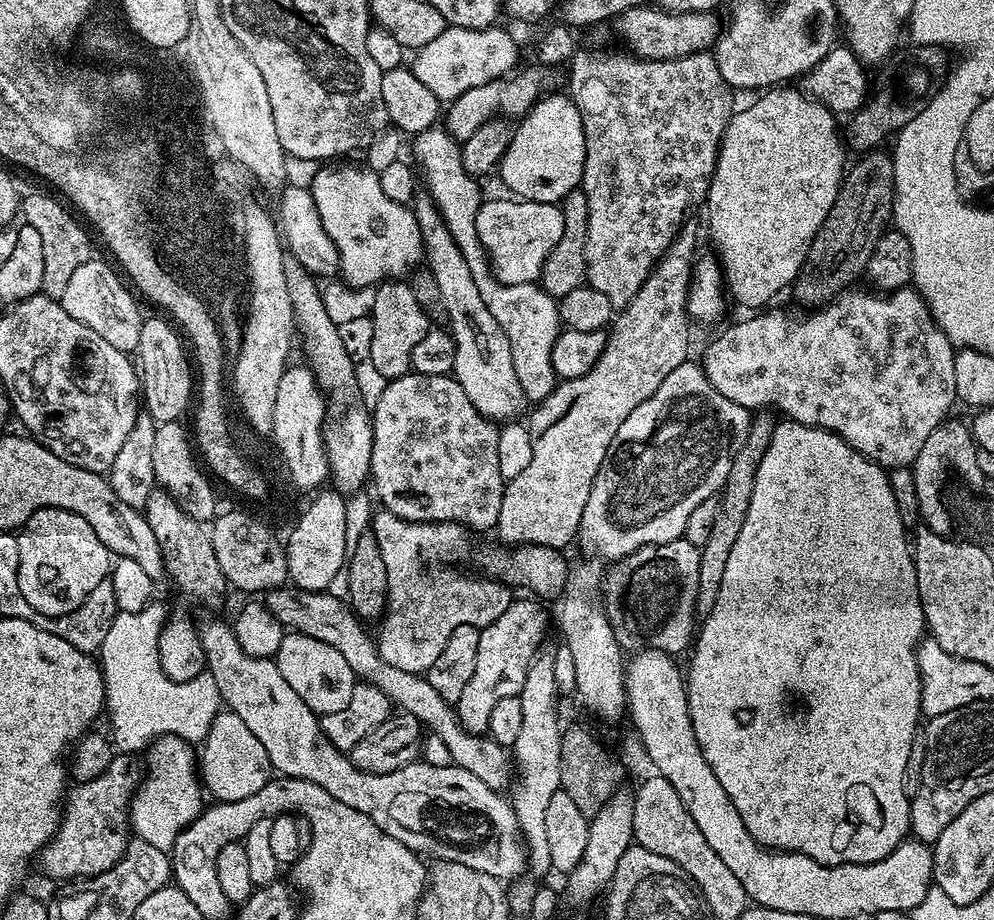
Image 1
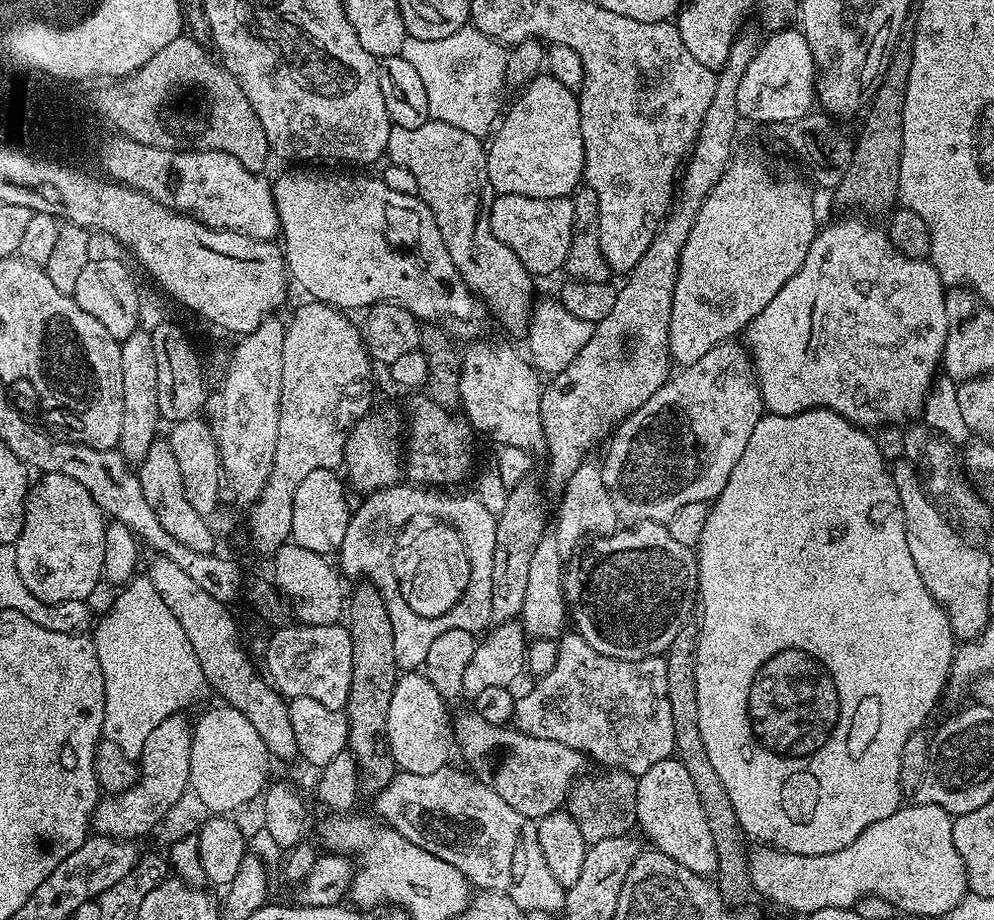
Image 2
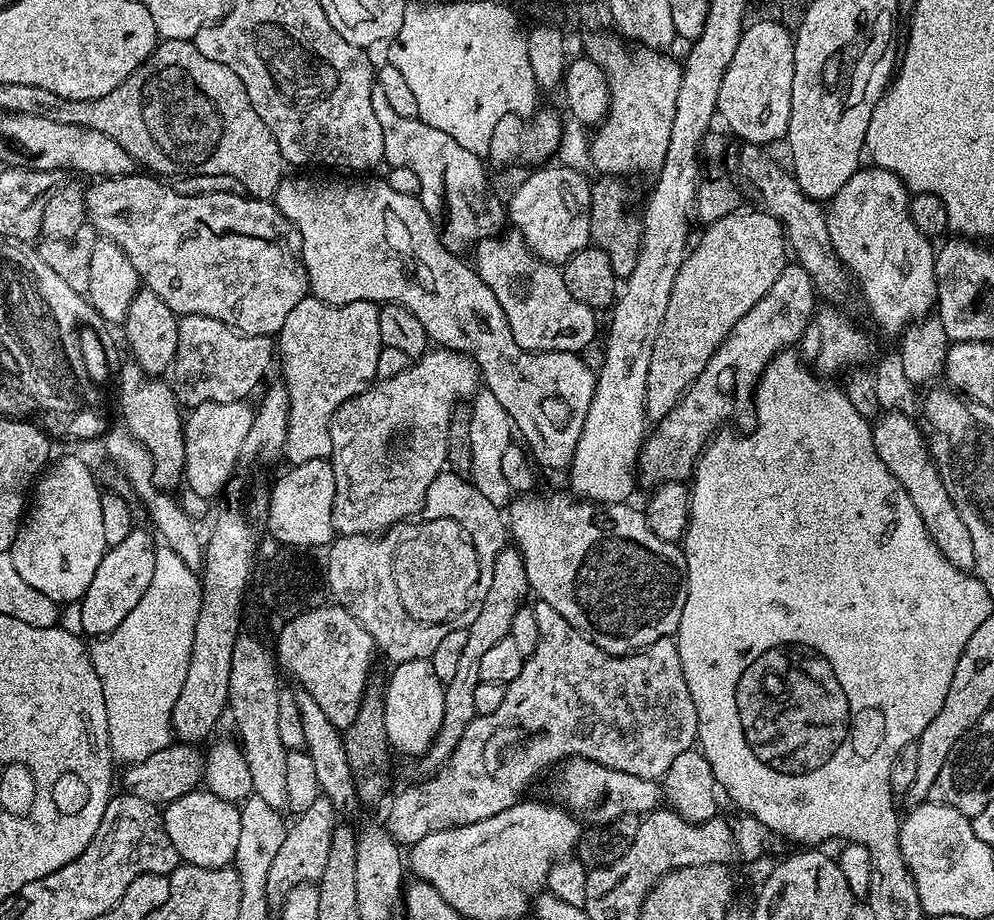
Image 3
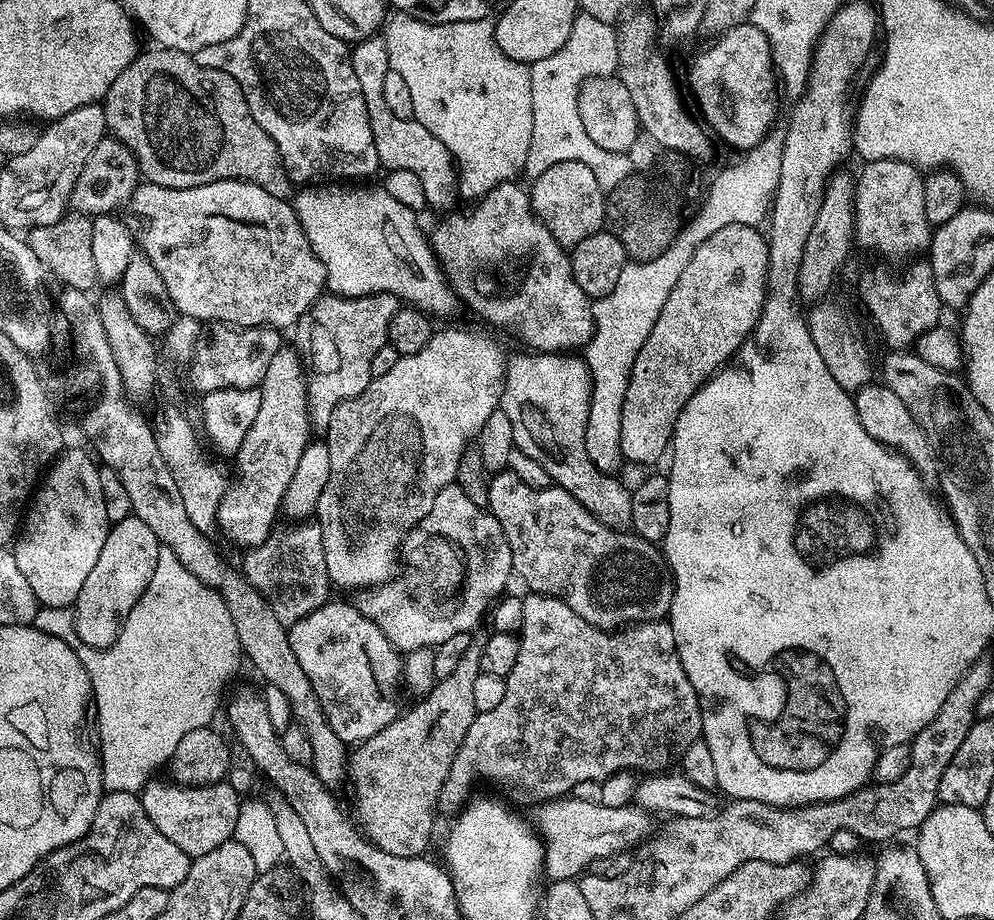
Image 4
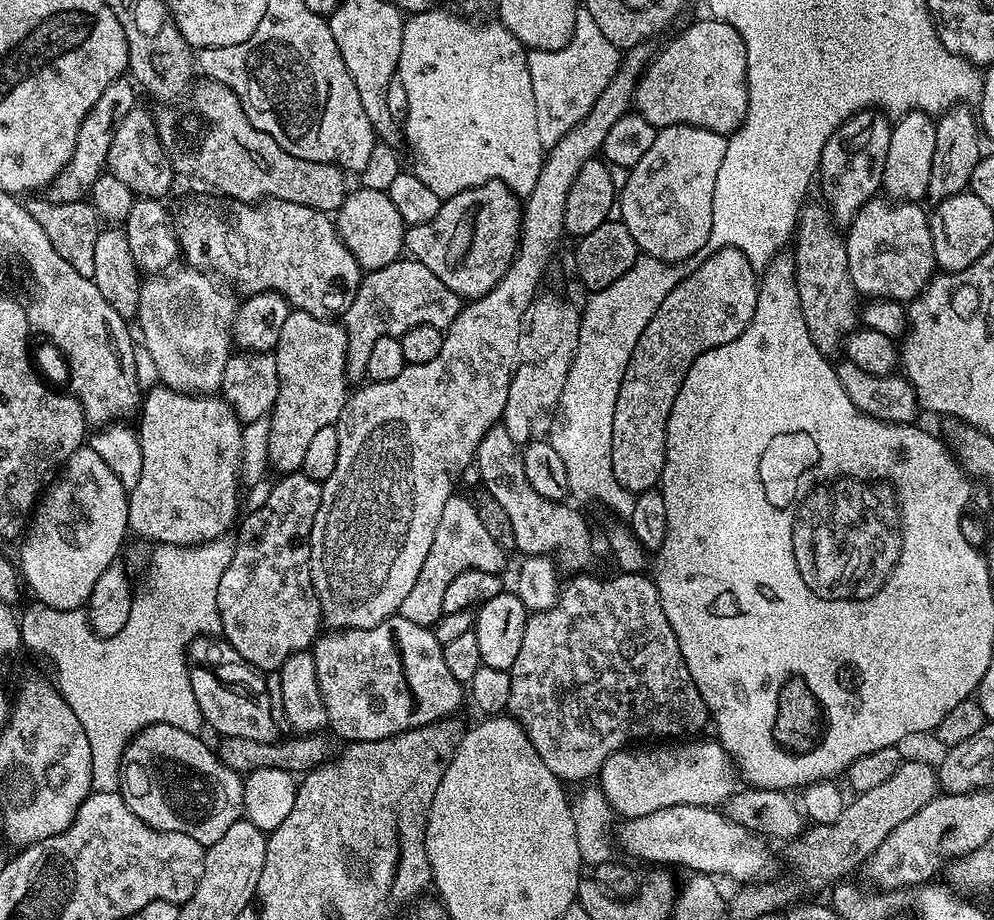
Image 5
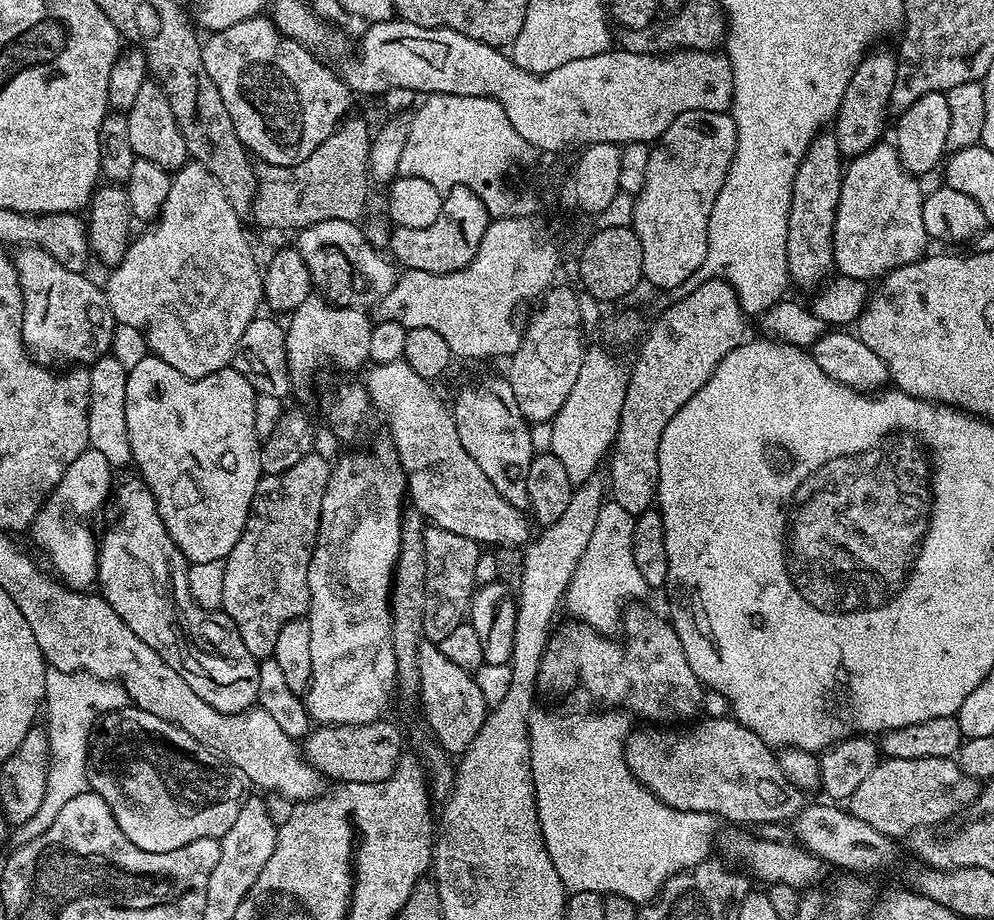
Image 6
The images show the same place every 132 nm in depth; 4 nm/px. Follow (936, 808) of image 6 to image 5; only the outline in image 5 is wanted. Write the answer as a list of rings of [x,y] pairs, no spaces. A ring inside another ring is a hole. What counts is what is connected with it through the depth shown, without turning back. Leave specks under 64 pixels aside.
[[[905,759],[897,772],[872,790],[853,795],[845,803],[841,817],[833,824],[817,824],[805,827],[794,840],[787,841],[788,860],[800,876],[813,880],[818,887],[827,889],[843,881],[852,871],[859,869],[872,856],[890,832],[897,829],[906,818],[911,818],[926,806],[926,802],[938,795],[938,772],[924,760]]]

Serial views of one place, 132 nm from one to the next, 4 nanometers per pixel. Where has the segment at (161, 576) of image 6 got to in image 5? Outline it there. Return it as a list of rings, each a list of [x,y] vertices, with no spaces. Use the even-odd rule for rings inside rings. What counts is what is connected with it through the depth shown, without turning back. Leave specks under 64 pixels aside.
[[[201,638],[193,642],[190,656],[196,659],[197,668],[189,671],[190,686],[198,702],[198,710],[204,716],[204,724],[214,731],[221,732],[221,737],[237,736],[250,738],[263,744],[269,743],[278,736],[278,726],[274,714],[270,714],[270,694],[266,690],[264,676],[241,660],[238,650],[234,650],[223,638]]]

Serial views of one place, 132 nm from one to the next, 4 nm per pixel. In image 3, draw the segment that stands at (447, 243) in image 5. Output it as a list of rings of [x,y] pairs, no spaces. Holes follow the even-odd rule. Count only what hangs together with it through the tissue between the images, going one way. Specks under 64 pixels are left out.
[[[509,231],[499,238],[483,240],[475,245],[476,260],[474,267],[476,272],[494,290],[494,298],[502,306],[506,314],[506,322],[510,322],[510,334],[514,334],[514,342],[518,342],[520,348],[525,348],[528,352],[574,352],[583,353],[584,347],[596,336],[596,316],[597,313],[590,306],[578,302],[570,290],[566,290],[564,273],[555,264],[547,264],[544,260],[539,260],[533,252],[526,246],[526,242],[516,231]]]

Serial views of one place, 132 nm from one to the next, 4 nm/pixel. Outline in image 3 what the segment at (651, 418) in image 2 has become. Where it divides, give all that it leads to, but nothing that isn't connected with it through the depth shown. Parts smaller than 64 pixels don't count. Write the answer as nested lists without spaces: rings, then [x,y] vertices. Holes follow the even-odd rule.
[[[797,262],[785,263],[782,274],[778,274],[778,279],[774,281],[774,286],[770,286],[770,290],[766,290],[766,294],[762,294],[762,302],[756,302],[741,318],[738,326],[734,326],[734,330],[730,330],[730,334],[720,343],[718,350],[712,353],[710,362],[706,362],[706,370],[702,370],[702,374],[698,374],[698,378],[689,386],[683,398],[676,403],[674,410],[670,410],[670,414],[666,414],[666,418],[655,421],[653,428],[656,429],[653,432],[651,429],[647,433],[644,445],[640,448],[639,483],[659,486],[687,481],[696,471],[696,462],[708,447],[709,440],[727,425],[724,424],[727,420],[737,420],[744,427],[741,429],[751,429],[754,424],[756,386],[760,383],[766,366],[782,349],[788,350],[799,345],[804,338],[806,326],[817,311],[818,295],[810,274]]]

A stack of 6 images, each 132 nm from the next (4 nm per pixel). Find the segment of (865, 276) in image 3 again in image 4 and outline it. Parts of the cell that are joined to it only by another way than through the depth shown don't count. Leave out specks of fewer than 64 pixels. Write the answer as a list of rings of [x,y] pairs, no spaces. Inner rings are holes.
[[[870,160],[867,161],[863,165],[864,169],[861,172],[858,172],[858,181],[856,183],[856,234],[855,239],[857,241],[860,240],[865,244],[868,248],[878,248],[880,253],[889,254],[894,258],[904,258],[909,254],[920,254],[920,252],[929,247],[932,243],[932,234],[934,231],[933,225],[928,223],[928,219],[926,218],[926,190],[924,189],[924,182],[926,179],[925,173],[921,171],[919,167],[915,164],[911,164],[910,162],[906,162],[905,160]]]

